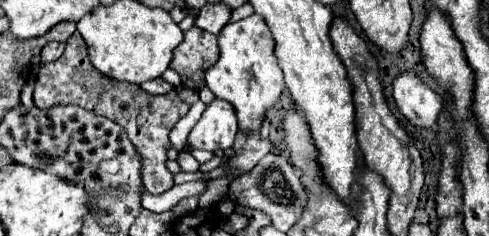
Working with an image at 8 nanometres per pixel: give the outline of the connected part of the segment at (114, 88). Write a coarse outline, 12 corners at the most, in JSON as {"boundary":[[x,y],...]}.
{"boundary":[[80,32],[40,66],[34,104],[72,104],[120,124],[144,188],[174,186],[168,134],[190,106],[90,66]]}

